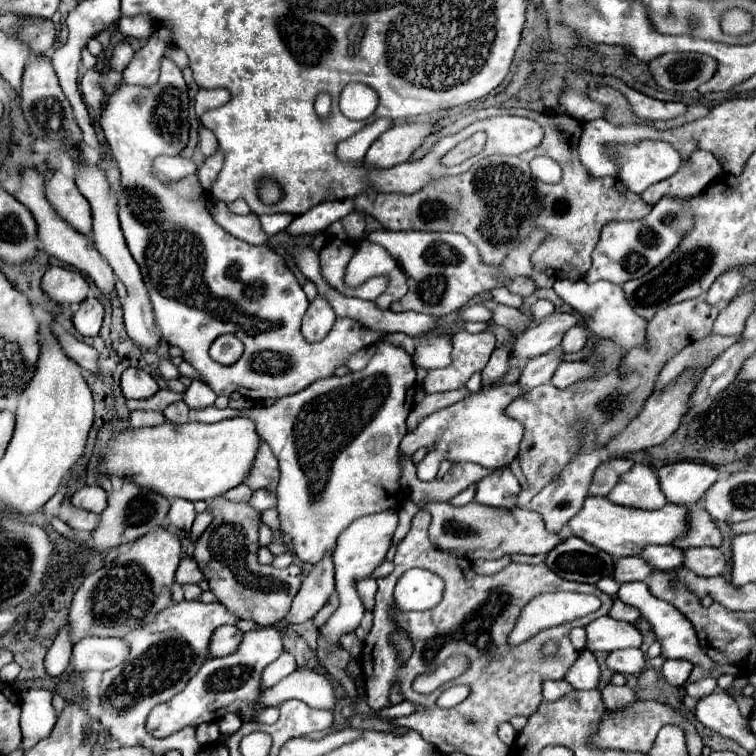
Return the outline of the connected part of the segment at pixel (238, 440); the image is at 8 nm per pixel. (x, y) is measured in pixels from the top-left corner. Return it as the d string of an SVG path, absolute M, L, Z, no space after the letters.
M236 416L214 424L202 424L202 422L186 422L186 424L160 424L152 428L138 428L134 432L122 432L116 436L116 442L112 442L112 452L106 456L100 464L100 470L106 474L118 474L120 478L128 476L134 480L134 484L154 490L164 498L184 498L184 500L210 500L216 496L222 496L222 492L228 492L242 484L248 478L248 472L252 468L252 460L256 458L258 446L260 446L260 434L256 432L256 426L250 418Z

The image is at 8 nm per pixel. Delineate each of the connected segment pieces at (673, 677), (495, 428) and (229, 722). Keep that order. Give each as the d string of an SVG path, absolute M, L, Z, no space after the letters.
M666 660L662 664L662 674L664 674L664 678L666 678L668 684L682 686L688 680L688 676L690 676L692 666L694 664L688 662L688 660Z
M508 346L494 350L494 354L490 356L490 362L482 370L482 392L468 396L466 400L456 402L452 406L436 410L434 414L422 418L418 422L418 426L404 436L404 440L400 444L400 450L404 454L412 456L418 448L428 450L426 458L416 466L420 480L434 480L438 474L440 462L444 462L444 460L474 462L484 468L500 468L500 466L508 466L516 458L516 452L518 452L518 446L522 440L522 424L518 424L518 420L512 420L510 416L506 416L504 408L518 394L522 394L522 390L518 384L492 388L492 384L508 372L508 362L510 362Z
M226 714L226 716L218 722L218 726L220 726L220 732L222 732L222 734L228 734L228 732L236 732L236 730L242 726L242 720L240 720L240 716Z

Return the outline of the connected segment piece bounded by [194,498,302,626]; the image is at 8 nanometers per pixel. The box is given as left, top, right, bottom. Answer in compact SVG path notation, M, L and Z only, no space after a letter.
M218 498L216 502L208 504L208 512L214 518L198 538L194 558L198 556L198 566L204 572L210 590L240 618L252 620L260 626L276 626L284 620L292 598L300 590L302 570L296 564L280 570L274 566L262 566L258 562L258 530L262 520L260 512L256 512L248 502L228 502Z

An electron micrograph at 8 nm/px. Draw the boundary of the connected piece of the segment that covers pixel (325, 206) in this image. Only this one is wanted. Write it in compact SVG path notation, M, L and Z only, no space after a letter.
M336 200L336 202L322 202L316 208L308 210L302 216L296 216L292 220L292 224L286 228L286 232L292 238L298 236L308 236L308 234L316 234L316 232L326 232L334 222L342 220L344 216L352 214L354 202L352 200Z

